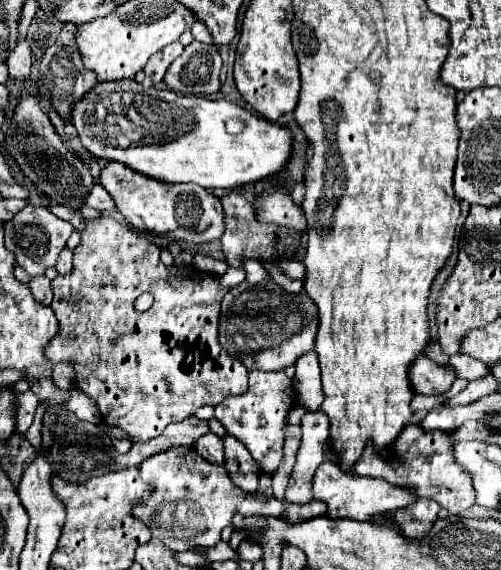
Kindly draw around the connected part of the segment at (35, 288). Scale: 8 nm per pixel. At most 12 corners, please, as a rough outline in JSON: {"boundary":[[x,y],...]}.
{"boundary":[[33,276],[27,286],[43,304],[51,304],[47,276]]}

